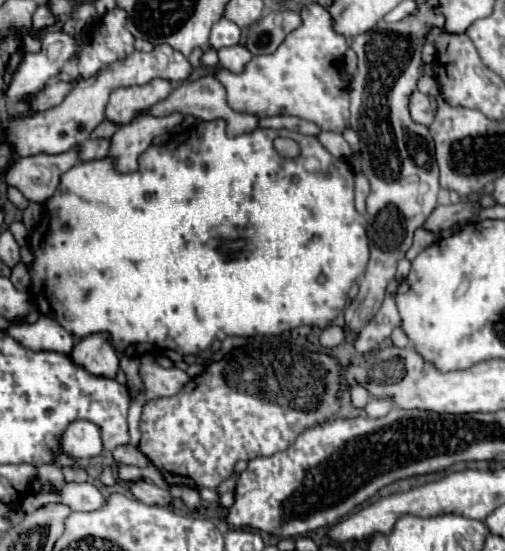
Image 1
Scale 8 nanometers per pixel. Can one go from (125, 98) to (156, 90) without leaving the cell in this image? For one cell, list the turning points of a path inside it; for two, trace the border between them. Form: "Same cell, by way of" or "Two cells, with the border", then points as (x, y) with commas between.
Same cell, by way of (142, 104)

